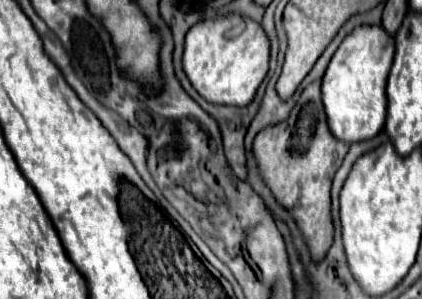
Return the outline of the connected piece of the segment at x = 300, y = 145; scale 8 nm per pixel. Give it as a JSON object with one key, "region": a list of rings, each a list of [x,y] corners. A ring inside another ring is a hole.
{"region":[[[320,79],[312,81],[300,95],[290,117],[276,125],[264,127],[254,139],[254,155],[260,173],[276,199],[290,209],[298,221],[314,259],[322,259],[334,239],[334,223],[330,213],[330,187],[336,169],[340,167],[348,145],[340,145],[328,133],[324,105],[320,101]]]}

